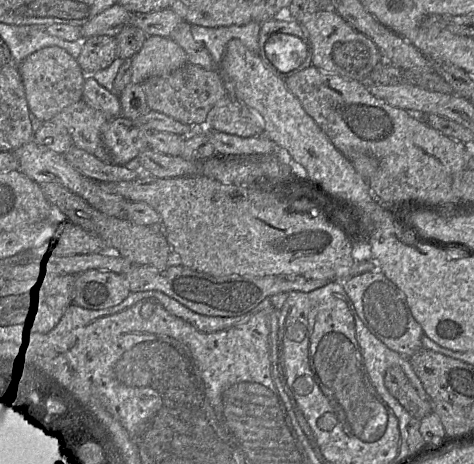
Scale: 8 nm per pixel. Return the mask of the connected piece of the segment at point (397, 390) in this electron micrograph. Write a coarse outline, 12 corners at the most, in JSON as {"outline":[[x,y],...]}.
{"outline":[[399,366],[389,367],[384,384],[417,419],[432,413]]}

